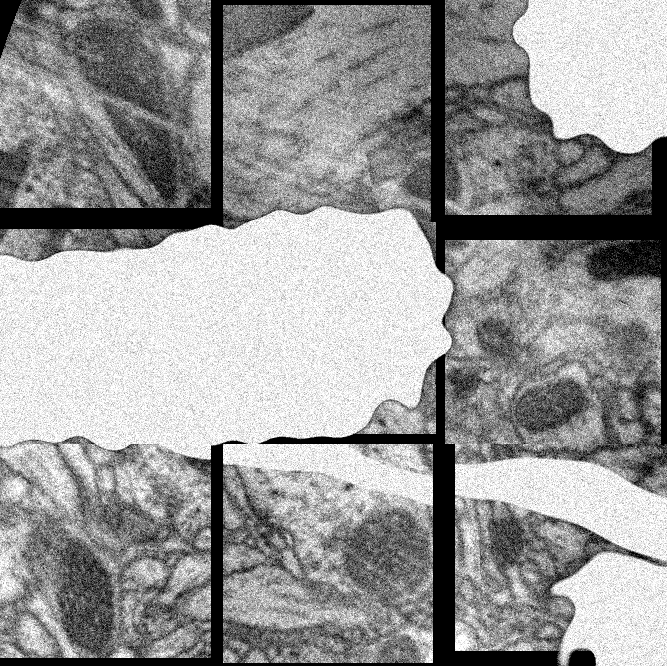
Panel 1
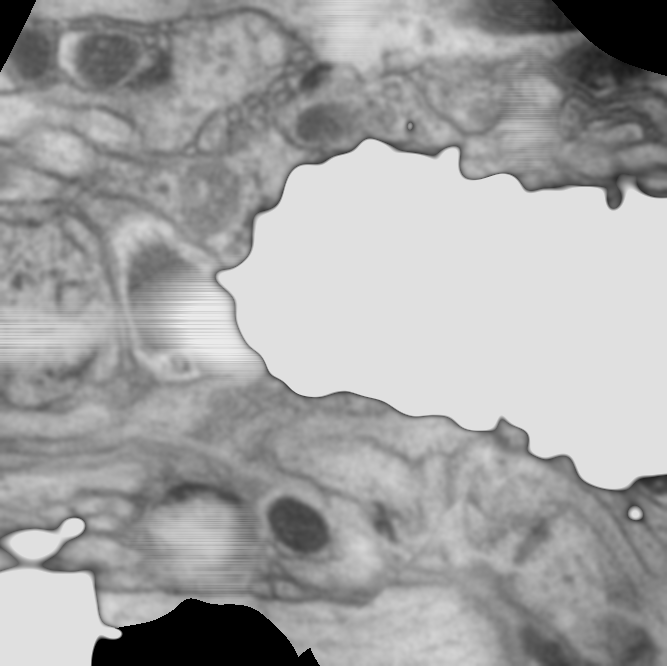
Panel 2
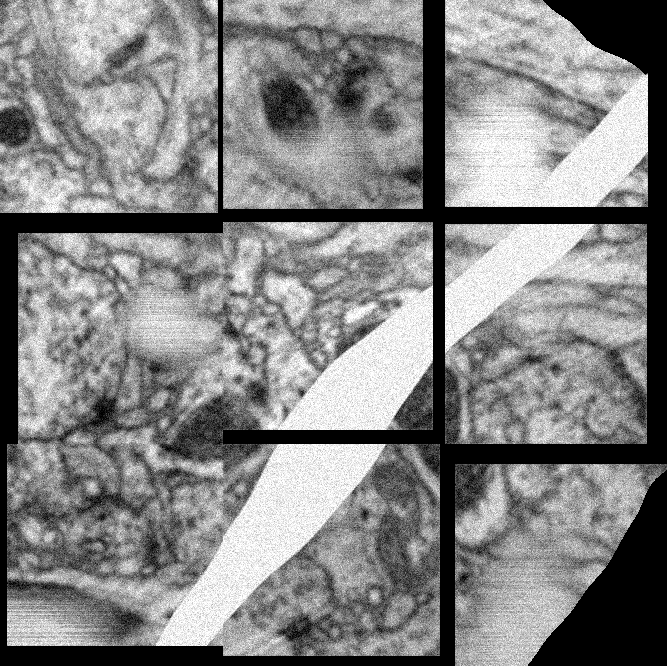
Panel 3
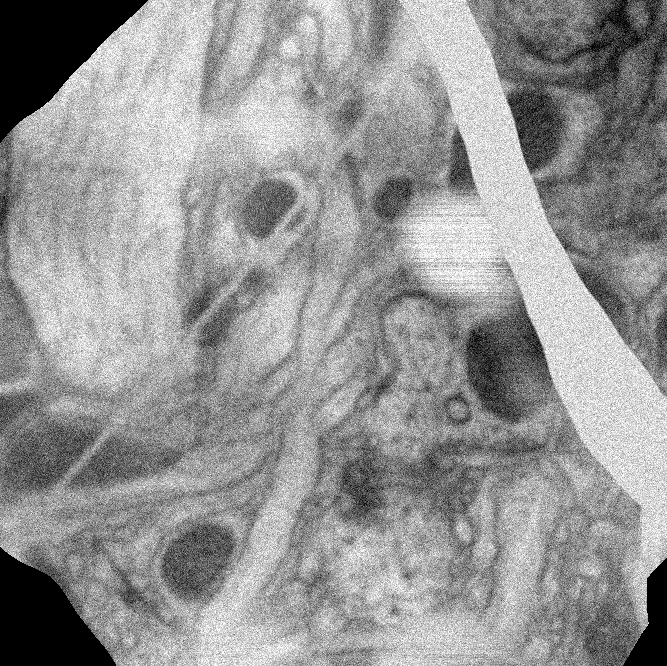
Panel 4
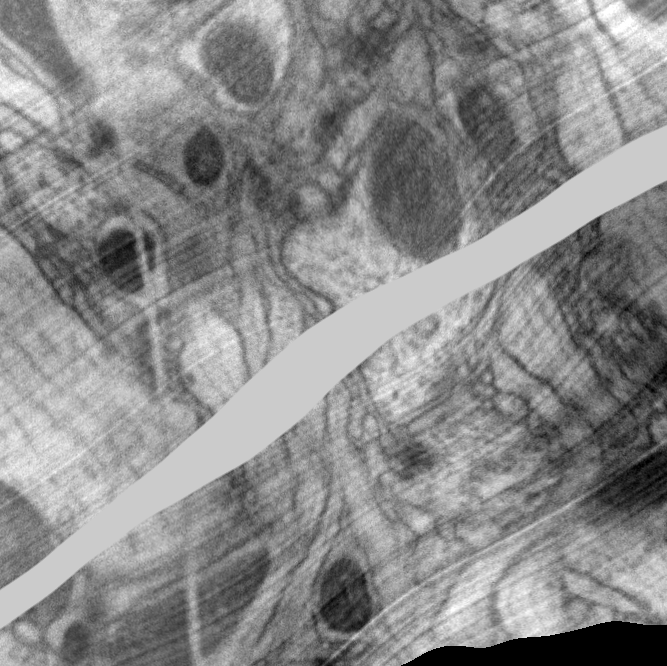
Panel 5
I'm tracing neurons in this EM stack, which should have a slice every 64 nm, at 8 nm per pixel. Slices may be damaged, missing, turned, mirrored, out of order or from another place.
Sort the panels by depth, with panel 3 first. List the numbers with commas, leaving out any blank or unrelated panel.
3, 2, 4, 5, 1

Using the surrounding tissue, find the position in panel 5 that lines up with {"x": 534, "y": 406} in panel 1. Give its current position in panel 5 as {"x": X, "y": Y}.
{"x": 249, "y": 83}

